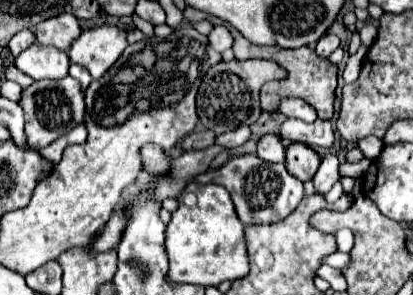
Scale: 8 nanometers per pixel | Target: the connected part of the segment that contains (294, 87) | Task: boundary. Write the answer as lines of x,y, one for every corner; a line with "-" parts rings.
228,27
228,31
232,31
234,35
234,45
232,51
236,55
236,59
270,59
280,63
286,71
288,71
288,79
284,81
272,81
266,83
260,89
260,101
262,101
262,111
268,113
276,113
278,111
278,103
282,99
290,99
290,97
298,97
304,99
308,105
312,105
318,113
320,119
330,119
334,115
334,91
336,91
336,79
338,79
338,69
328,61
328,59
320,59
312,49
308,47
300,47
300,49
282,49
282,47
258,47
254,43
250,43
246,37
242,37
234,27

